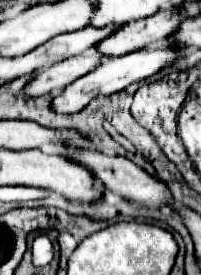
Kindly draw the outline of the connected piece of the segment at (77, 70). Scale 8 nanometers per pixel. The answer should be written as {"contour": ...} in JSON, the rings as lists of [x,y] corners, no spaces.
{"contour":[[[88,51],[82,55],[76,55],[68,61],[60,61],[56,65],[50,65],[46,69],[42,69],[28,85],[26,91],[32,97],[44,95],[44,93],[58,93],[64,87],[68,87],[72,81],[84,77],[86,73],[90,73],[92,69],[96,69],[102,63],[104,55],[100,51]]]}

